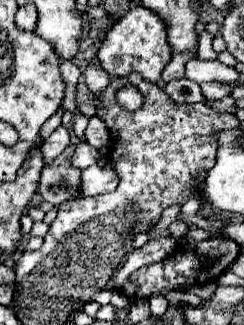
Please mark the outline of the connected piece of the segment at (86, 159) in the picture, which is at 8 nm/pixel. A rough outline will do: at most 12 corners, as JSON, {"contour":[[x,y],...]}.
{"contour":[[88,142],[76,146],[72,164],[84,168],[96,164],[100,154]]}

